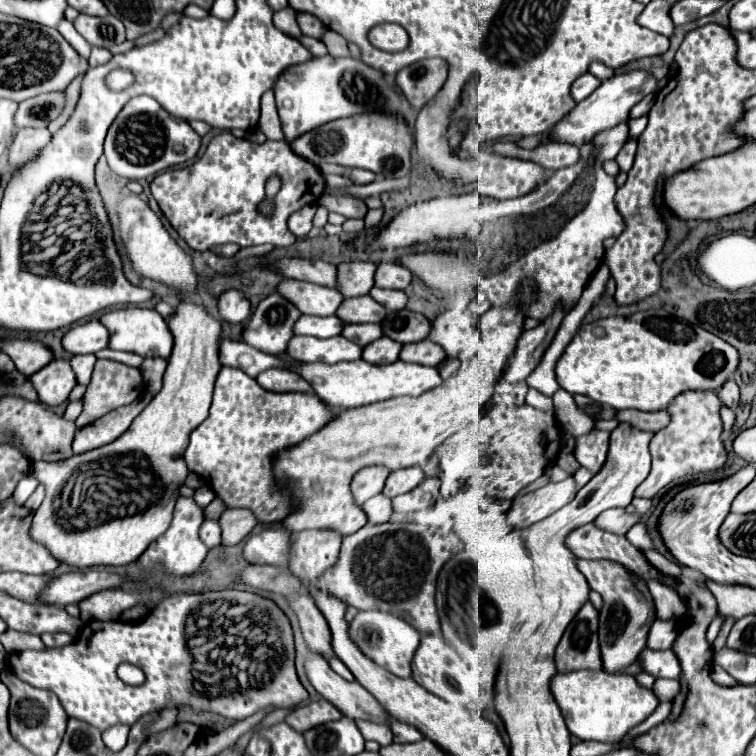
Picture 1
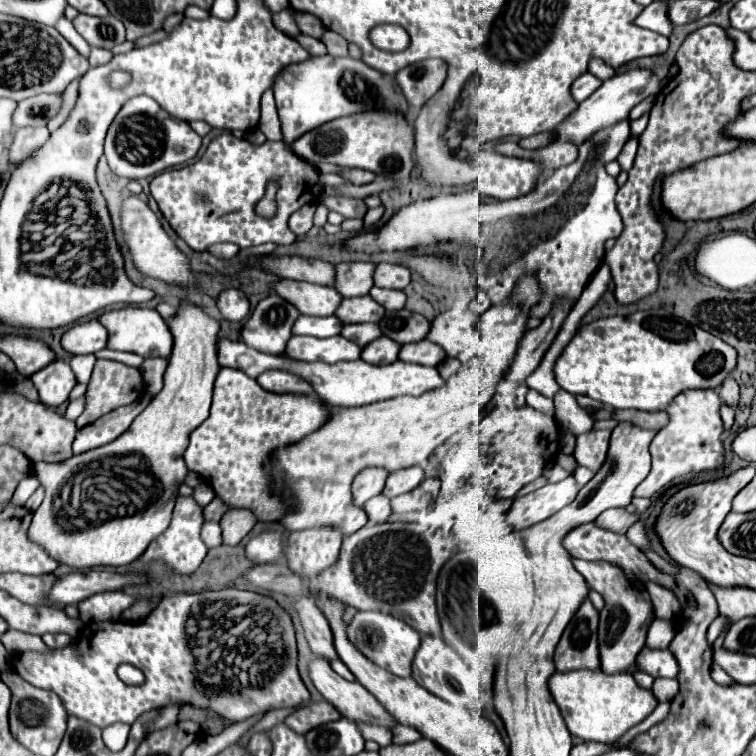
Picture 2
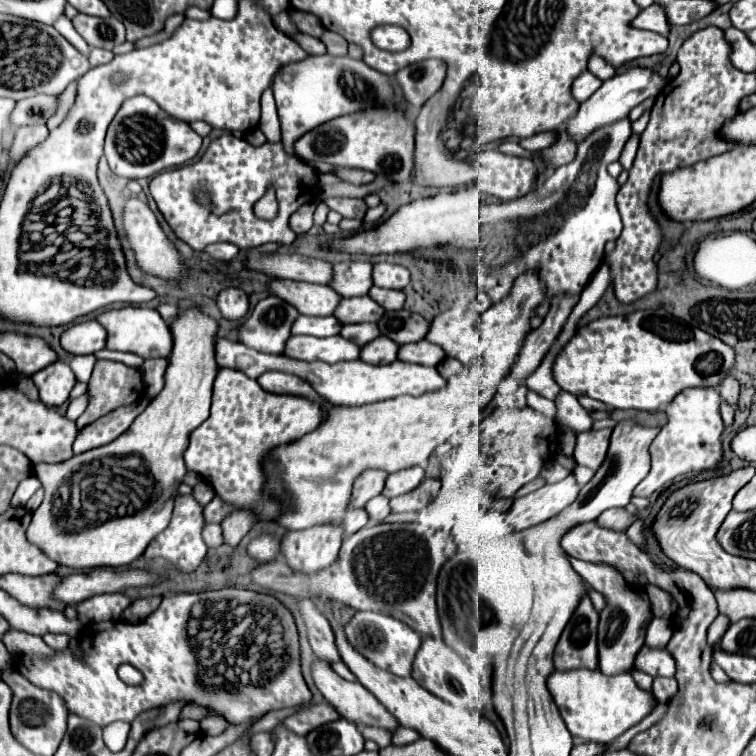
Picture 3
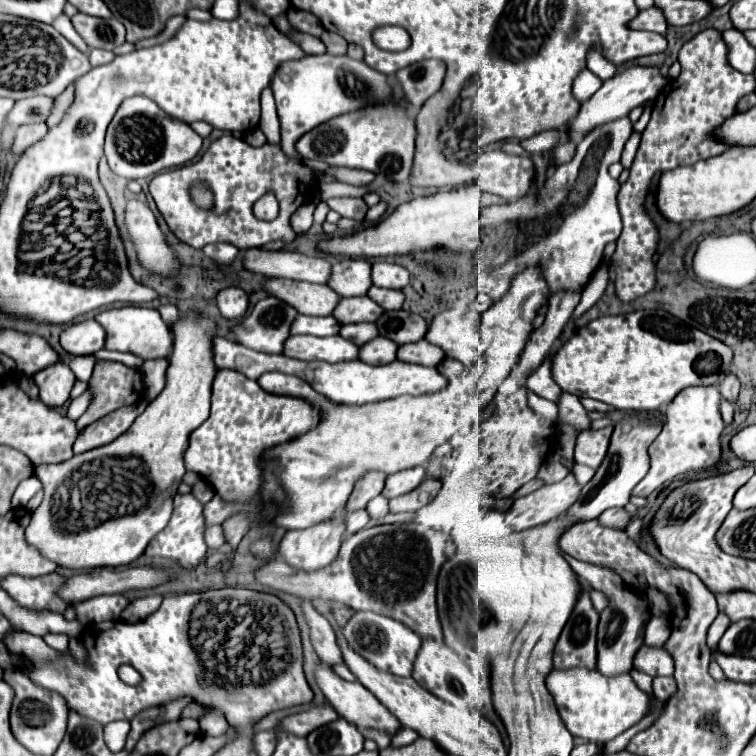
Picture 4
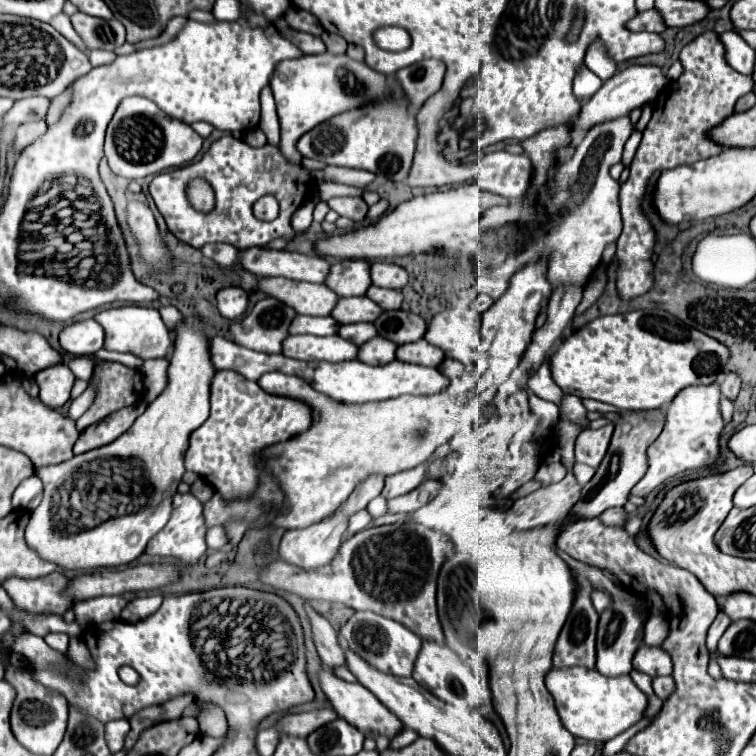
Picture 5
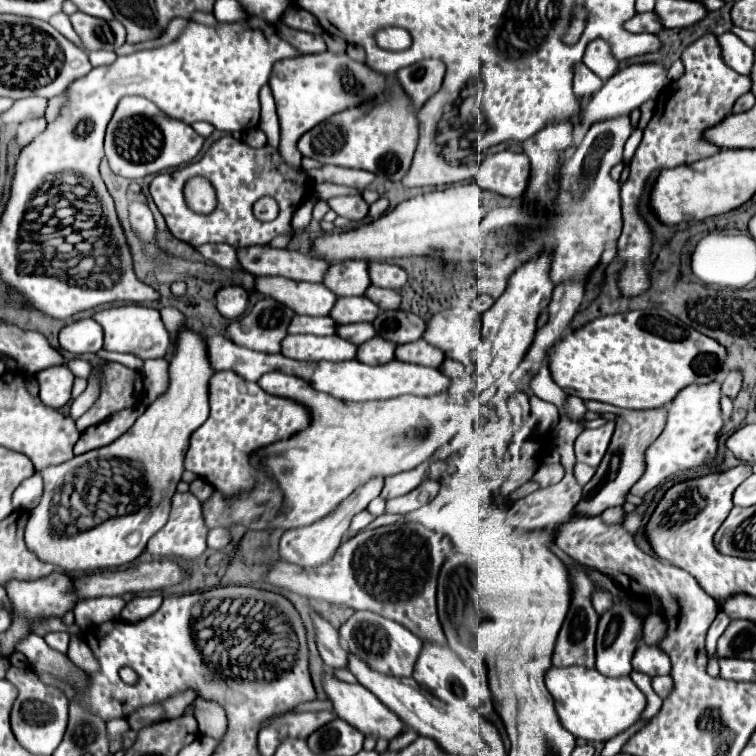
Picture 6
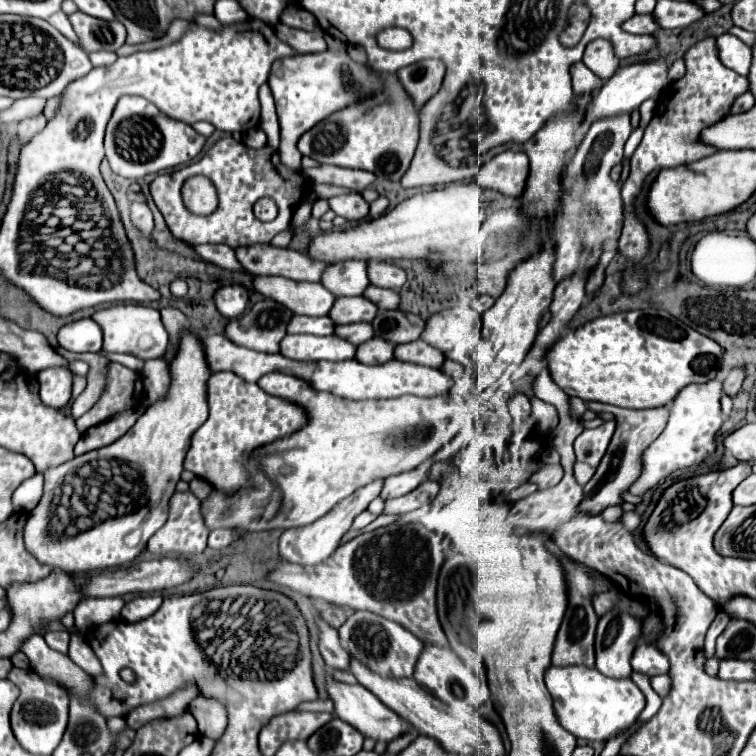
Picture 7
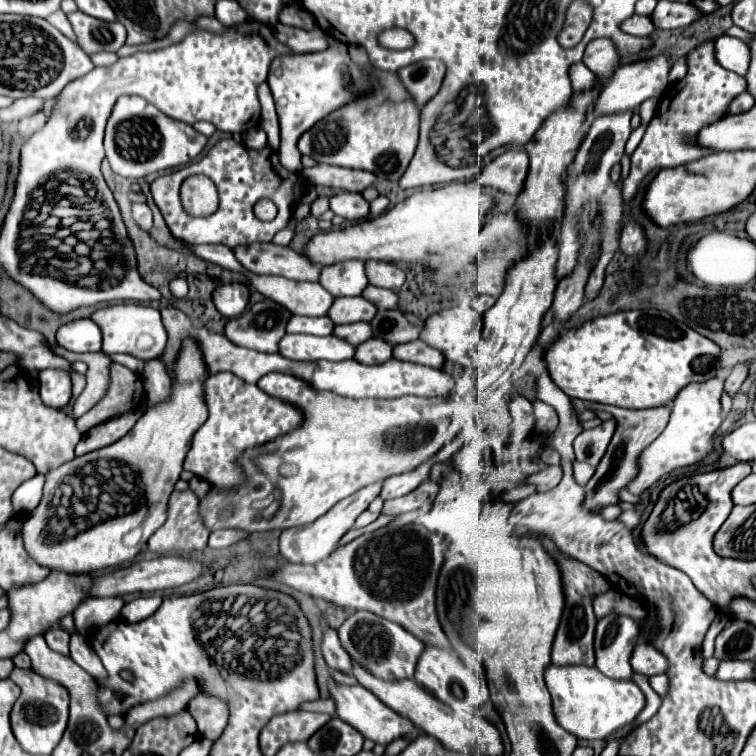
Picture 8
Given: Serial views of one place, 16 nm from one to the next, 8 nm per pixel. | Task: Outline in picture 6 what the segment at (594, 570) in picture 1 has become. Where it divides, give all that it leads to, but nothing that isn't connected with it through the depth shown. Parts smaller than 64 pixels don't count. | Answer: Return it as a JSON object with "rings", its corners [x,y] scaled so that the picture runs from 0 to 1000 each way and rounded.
{"rings":[[[778,751],[778,762],[783,762],[786,770],[794,770],[799,772],[799,778],[810,786],[817,788],[817,796],[812,799],[812,804],[807,804],[802,812],[794,815],[794,823],[791,823],[791,836],[788,836],[788,886],[794,886],[799,894],[807,894],[807,897],[820,897],[820,894],[833,894],[836,889],[836,865],[844,854],[844,849],[849,847],[849,825],[852,820],[847,815],[841,815],[833,804],[823,802],[823,794],[831,791],[825,783],[820,783],[812,772],[812,767],[791,754],[783,754]]]}

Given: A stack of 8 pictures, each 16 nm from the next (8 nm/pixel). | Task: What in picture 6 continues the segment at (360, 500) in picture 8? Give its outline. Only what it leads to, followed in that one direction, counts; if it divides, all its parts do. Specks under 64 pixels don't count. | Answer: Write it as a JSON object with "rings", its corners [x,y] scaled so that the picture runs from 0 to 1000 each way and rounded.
{"rings":[[[495,632],[487,640],[476,643],[471,651],[466,651],[458,661],[452,661],[450,669],[444,669],[444,675],[439,675],[434,683],[429,683],[418,693],[410,693],[410,696],[402,696],[402,698],[378,701],[373,706],[373,712],[370,712],[370,738],[378,741],[378,743],[402,749],[402,751],[405,749],[423,749],[423,746],[434,743],[442,735],[442,730],[447,728],[447,722],[452,717],[452,709],[460,704],[466,685],[474,677],[484,675],[484,669],[505,651],[505,643],[508,643],[508,632]]]}

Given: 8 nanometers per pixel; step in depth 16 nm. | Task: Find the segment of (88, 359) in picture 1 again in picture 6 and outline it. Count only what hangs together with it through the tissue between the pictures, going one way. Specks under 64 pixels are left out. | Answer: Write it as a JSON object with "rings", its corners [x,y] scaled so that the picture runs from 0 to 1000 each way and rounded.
{"rings":[[[98,475],[98,479],[93,479],[93,487],[95,487],[99,497],[111,501],[116,500],[120,489],[119,481],[108,475]]]}

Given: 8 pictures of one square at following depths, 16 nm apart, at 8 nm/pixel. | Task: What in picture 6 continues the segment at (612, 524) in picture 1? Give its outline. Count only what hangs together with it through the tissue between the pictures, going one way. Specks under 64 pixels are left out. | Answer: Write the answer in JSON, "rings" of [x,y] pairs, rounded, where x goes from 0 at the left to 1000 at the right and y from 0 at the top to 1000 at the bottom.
{"rings":[[[810,669],[810,672],[802,672],[796,680],[796,688],[799,690],[823,690],[823,685],[825,685],[825,675],[820,672],[820,669]]]}

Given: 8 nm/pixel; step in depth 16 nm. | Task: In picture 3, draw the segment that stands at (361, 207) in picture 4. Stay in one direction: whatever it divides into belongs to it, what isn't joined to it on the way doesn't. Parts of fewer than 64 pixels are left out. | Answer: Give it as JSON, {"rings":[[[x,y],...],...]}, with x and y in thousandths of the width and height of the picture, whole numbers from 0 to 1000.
{"rings":[[[434,262],[429,267],[434,270],[437,278],[444,278],[455,288],[481,291],[481,283],[487,278],[487,272],[484,272],[484,267],[479,262]]]}

